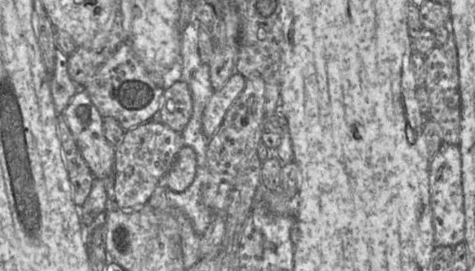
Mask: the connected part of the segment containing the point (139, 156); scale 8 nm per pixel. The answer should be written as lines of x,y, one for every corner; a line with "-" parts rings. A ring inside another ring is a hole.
150,120
125,131
123,140
115,148
115,206
132,209
148,203
160,180
166,178
183,146
181,133
175,132
159,120

